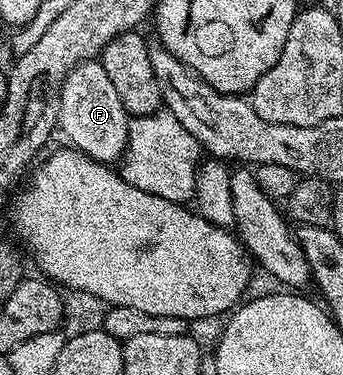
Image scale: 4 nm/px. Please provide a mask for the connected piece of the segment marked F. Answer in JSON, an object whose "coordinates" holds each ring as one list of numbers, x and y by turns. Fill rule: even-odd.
{"coordinates":[[89,59,70,67,65,78,59,84,56,96,57,127,65,134,64,142,76,147,84,155,101,163,112,164,120,160,129,144,129,112,123,109,123,101,119,101,119,93,115,93,115,85,107,78,107,71,97,59]]}

